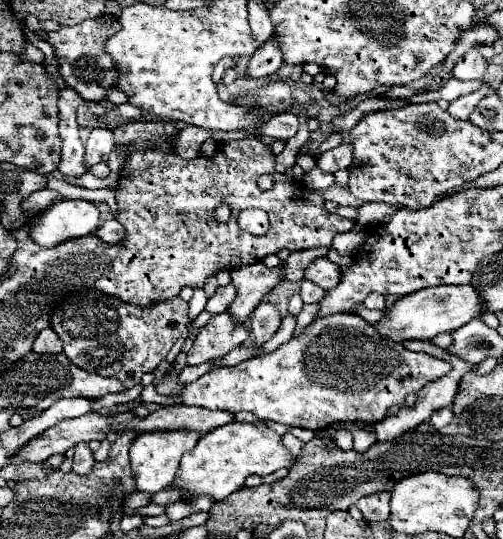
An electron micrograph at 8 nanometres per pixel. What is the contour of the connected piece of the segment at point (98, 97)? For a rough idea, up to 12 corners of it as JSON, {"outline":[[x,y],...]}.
{"outline":[[116,16],[48,34],[64,82],[82,98],[108,100],[118,66],[104,42]]}

